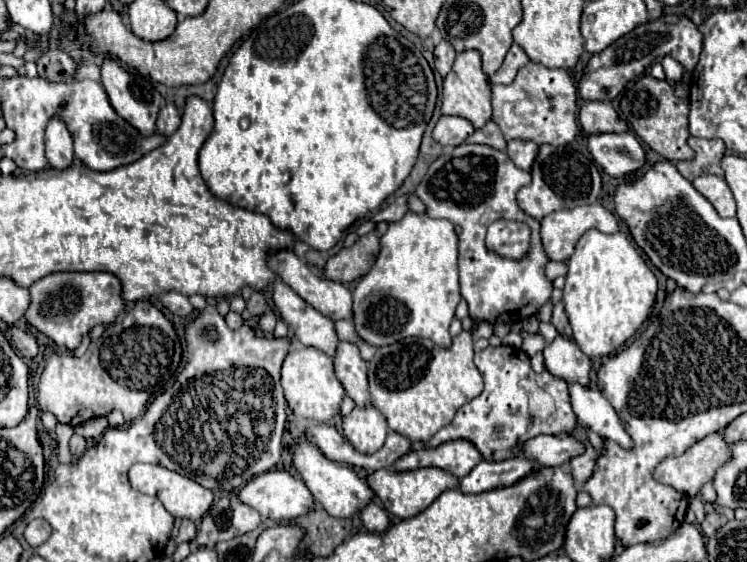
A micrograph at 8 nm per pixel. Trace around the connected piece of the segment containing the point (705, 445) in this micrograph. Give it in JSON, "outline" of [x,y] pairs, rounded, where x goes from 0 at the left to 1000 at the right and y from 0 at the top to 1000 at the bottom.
{"outline":[[[961,769],[948,772],[945,779],[934,783],[929,794],[924,794],[913,811],[886,819],[876,836],[876,854],[894,861],[913,879],[932,883],[932,875],[937,875],[937,868],[956,851],[956,840],[961,836],[961,829],[967,829],[975,819],[977,819],[977,801],[975,801],[975,790],[969,786],[967,772],[961,772]]]}

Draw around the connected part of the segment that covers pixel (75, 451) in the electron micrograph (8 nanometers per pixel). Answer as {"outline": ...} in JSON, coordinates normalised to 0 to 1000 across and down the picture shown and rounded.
{"outline":[[[99,772],[99,776],[96,776],[96,783],[94,783],[94,804],[96,804],[96,815],[99,815],[99,822],[102,822],[102,819],[110,811],[112,797],[115,797],[115,783],[112,783],[110,776]]]}

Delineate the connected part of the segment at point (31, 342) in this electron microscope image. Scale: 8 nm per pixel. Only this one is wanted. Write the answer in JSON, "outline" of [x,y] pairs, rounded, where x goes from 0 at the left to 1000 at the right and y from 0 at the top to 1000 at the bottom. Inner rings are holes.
{"outline":[[[13,580],[11,591],[13,591],[13,612],[21,626],[27,626],[29,633],[37,633],[37,637],[46,637],[51,630],[51,612],[43,594],[35,594],[32,587],[27,587],[21,580]]]}

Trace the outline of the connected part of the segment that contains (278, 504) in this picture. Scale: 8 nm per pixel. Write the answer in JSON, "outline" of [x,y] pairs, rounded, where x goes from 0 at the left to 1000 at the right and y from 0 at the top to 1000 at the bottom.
{"outline":[[[361,836],[361,840],[351,840],[351,843],[340,847],[337,854],[329,858],[329,865],[324,865],[319,872],[319,886],[321,886],[321,893],[343,904],[353,922],[361,922],[367,929],[399,922],[399,918],[410,915],[418,900],[423,900],[423,893],[418,886],[418,879],[412,875],[410,861],[404,858],[404,851],[396,851],[394,843],[388,843],[383,836]]]}

